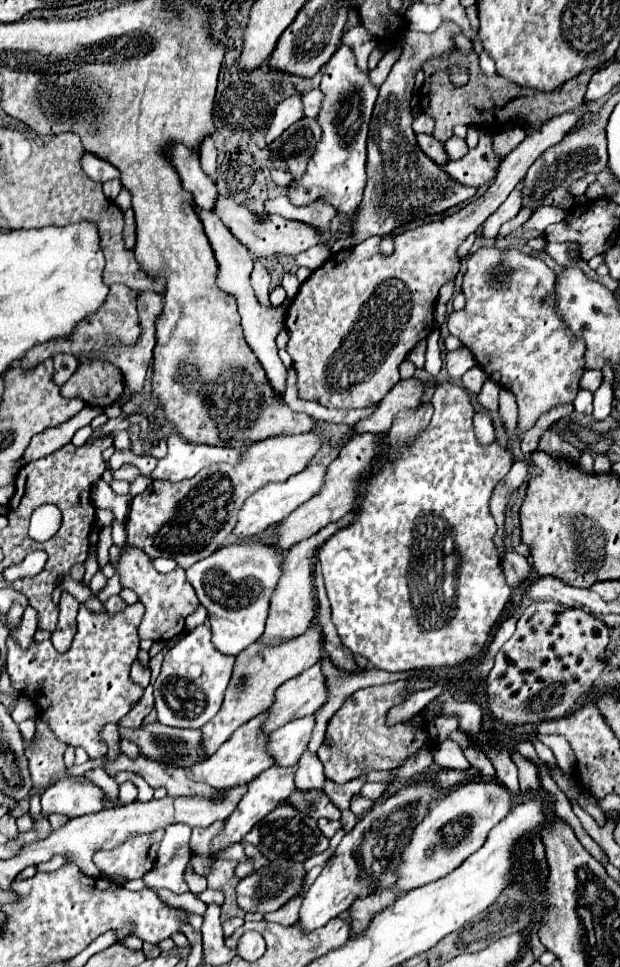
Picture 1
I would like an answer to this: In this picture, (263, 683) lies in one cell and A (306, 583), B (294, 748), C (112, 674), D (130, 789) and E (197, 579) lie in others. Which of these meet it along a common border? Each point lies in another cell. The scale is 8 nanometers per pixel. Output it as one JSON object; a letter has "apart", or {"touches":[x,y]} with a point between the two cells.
{"A":{"touches":[287,639]},"B":"apart","C":"apart","D":"apart","E":{"touches":[247,646]}}

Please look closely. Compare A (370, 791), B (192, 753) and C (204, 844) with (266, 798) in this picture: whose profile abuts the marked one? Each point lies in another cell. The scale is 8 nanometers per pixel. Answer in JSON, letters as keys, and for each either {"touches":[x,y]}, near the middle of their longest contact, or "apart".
{"A":"apart","B":"apart","C":{"touches":[214,837]}}

